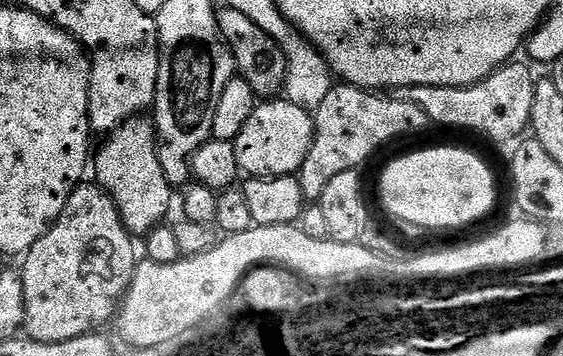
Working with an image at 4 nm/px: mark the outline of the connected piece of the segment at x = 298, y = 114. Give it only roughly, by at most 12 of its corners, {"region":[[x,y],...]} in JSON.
{"region":[[256,103],[234,146],[248,177],[298,173],[311,149],[310,111]]}

